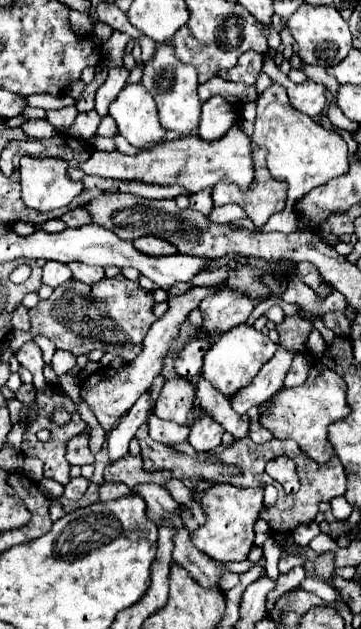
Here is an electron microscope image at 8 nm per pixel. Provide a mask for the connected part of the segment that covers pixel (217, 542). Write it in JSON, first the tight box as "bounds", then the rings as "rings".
{"bounds":[191,483,263,561],"rings":[[[221,483],[205,491],[195,491],[195,497],[203,505],[205,523],[191,533],[193,545],[215,561],[245,561],[255,541],[253,525],[263,507],[263,489],[239,489]]]}

